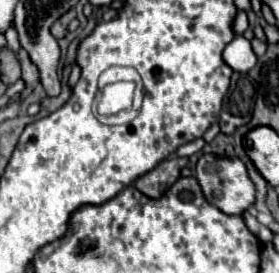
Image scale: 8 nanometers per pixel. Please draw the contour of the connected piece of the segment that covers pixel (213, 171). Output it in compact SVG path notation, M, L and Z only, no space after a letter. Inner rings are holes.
M210 153L200 155L198 163L196 163L196 179L200 183L200 189L206 197L206 201L216 205L220 211L224 211L228 215L242 215L256 199L254 183L250 181L248 171L238 157L218 157L218 155L210 155Z

